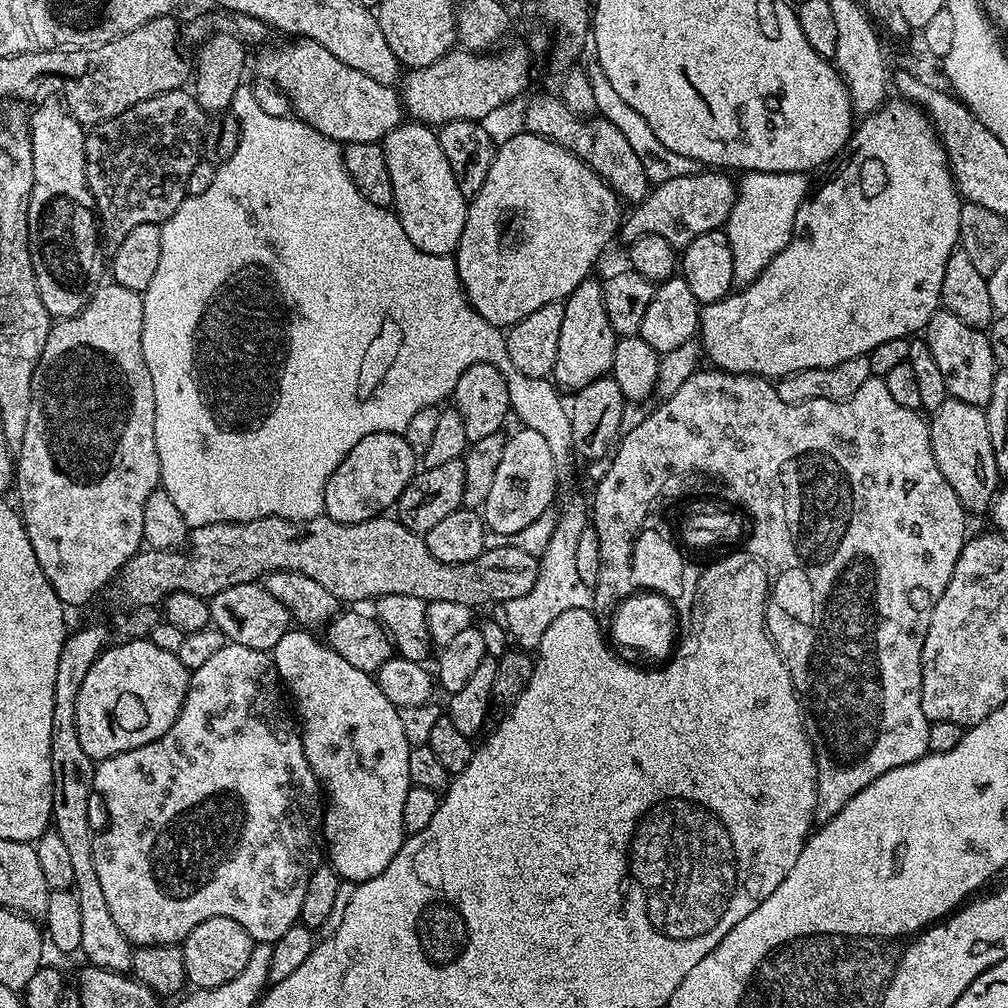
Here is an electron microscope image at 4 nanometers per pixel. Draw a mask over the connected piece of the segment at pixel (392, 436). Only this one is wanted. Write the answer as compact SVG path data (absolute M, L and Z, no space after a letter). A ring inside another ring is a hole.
M401 433L366 434L366 438L362 438L362 442L358 442L358 446L354 446L354 450L350 450L350 454L346 454L346 458L342 458L342 462L338 462L338 470L334 470L334 474L330 474L324 491L323 515L343 524L357 524L387 513L395 505L396 499L400 497L405 486L412 481L417 468L417 453L410 450L410 446L404 441Z

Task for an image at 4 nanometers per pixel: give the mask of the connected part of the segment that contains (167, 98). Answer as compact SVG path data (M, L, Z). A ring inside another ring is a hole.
M175 88L154 98L146 98L130 106L130 110L122 110L122 114L114 118L91 125L84 137L86 178L105 245L120 244L122 238L126 238L126 234L134 230L134 226L163 224L175 214L178 206L182 206L189 195L187 179L195 164L202 159L205 127L205 111L200 108L193 93L184 88Z

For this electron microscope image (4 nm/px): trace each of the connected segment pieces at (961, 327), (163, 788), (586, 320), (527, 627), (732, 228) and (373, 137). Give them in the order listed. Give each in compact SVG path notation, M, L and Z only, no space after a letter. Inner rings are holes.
M938 310L928 319L926 343L934 362L938 362L938 370L942 370L942 378L946 378L949 397L967 404L987 406L998 371L987 335L979 328L966 326L962 318L954 318L954 314Z
M225 643L224 648L218 650L218 654L212 655L189 675L182 710L174 726L170 726L170 730L166 730L162 738L96 764L92 787L95 795L104 799L104 808L108 811L108 825L105 826L104 832L95 833L94 867L98 869L98 879L106 903L110 906L110 914L118 930L126 934L133 946L180 944L188 937L190 930L198 926L198 922L206 922L206 918L219 916L234 918L238 926L248 931L253 942L273 945L282 938L282 934L286 934L286 930L290 930L290 926L298 923L302 898L306 894L310 874L314 874L316 867L322 863L326 800L322 795L320 781L317 780L314 770L310 770L310 762L306 762L304 737L290 708L288 713L283 695L285 696L282 681L269 653L250 650L250 646Z
M596 278L583 280L563 301L562 331L558 337L558 358L551 379L557 389L574 394L582 386L590 386L600 376L611 373L617 335L606 318L604 285Z
M572 500L564 509L559 509L554 534L550 534L550 542L538 558L540 569L538 578L534 578L534 586L530 586L522 598L514 598L503 605L502 623L517 649L539 649L542 634L546 634L550 622L554 622L558 614L566 614L566 610L589 610L593 607L593 589L588 588L582 578L578 578L578 542L582 538L582 530L589 524L590 516L585 501L583 504L580 500Z
M750 172L741 175L736 201L726 225L730 250L734 254L733 285L754 282L758 274L790 242L798 206L809 195L809 177L802 172Z
M296 38L288 43L292 44L284 44L281 48L265 47L263 49L265 52L261 54L256 68L266 79L273 80L282 91L288 92L288 100L293 108L291 111L314 130L344 144L354 142L375 144L383 141L384 137L393 132L405 119L406 113L400 93L395 87L374 82L374 78L354 70L354 66L346 66L346 62L338 62L338 58L334 58L334 54L326 50L326 46L318 46L318 42Z

